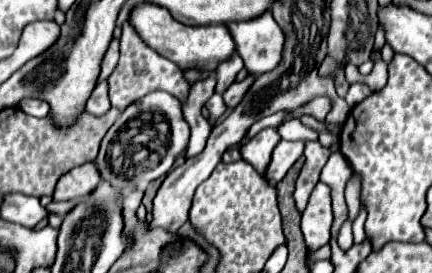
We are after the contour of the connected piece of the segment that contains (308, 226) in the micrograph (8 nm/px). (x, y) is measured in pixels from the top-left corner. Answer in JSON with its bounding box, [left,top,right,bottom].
[302,182,332,250]

